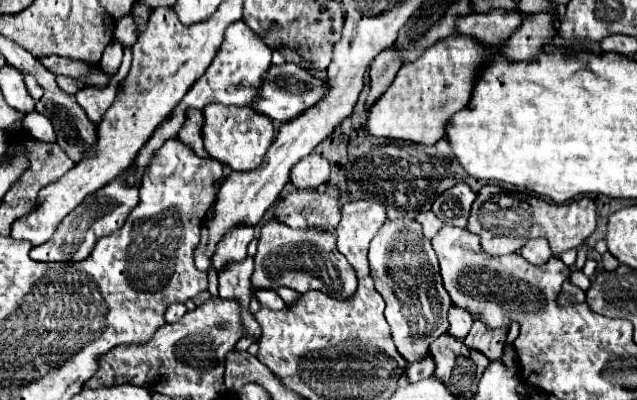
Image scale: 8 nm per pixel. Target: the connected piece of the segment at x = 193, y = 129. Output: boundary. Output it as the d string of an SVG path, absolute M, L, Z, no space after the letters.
M190 109L187 112L187 120L177 136L181 142L191 146L197 152L197 156L209 158L209 154L205 154L205 148L201 146L201 122L203 122L203 114L197 109Z

